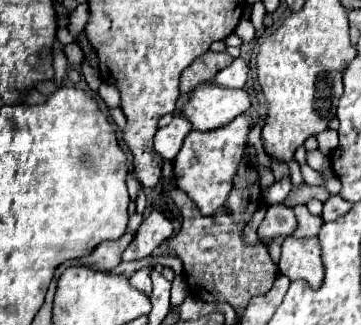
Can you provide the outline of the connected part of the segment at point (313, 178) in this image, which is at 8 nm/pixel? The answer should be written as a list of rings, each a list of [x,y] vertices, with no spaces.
[[[307,163],[301,165],[301,175],[303,175],[303,181],[307,181],[309,185],[321,185],[321,175],[315,169],[311,169]]]

